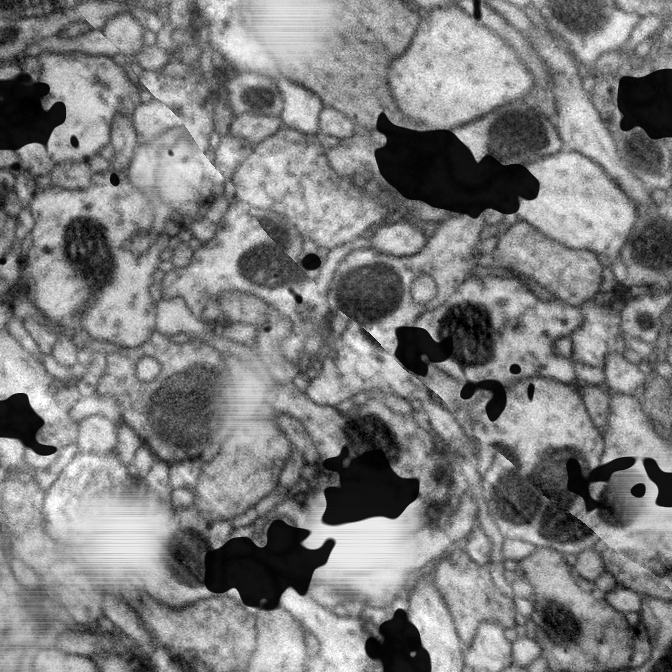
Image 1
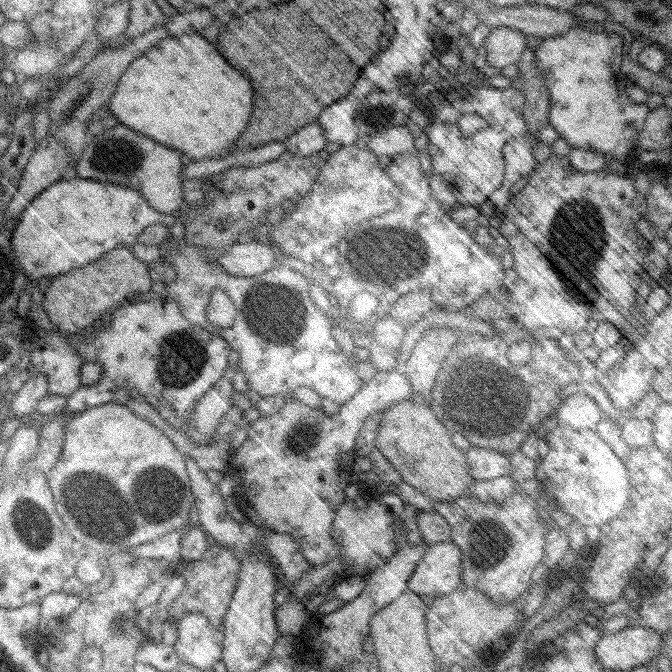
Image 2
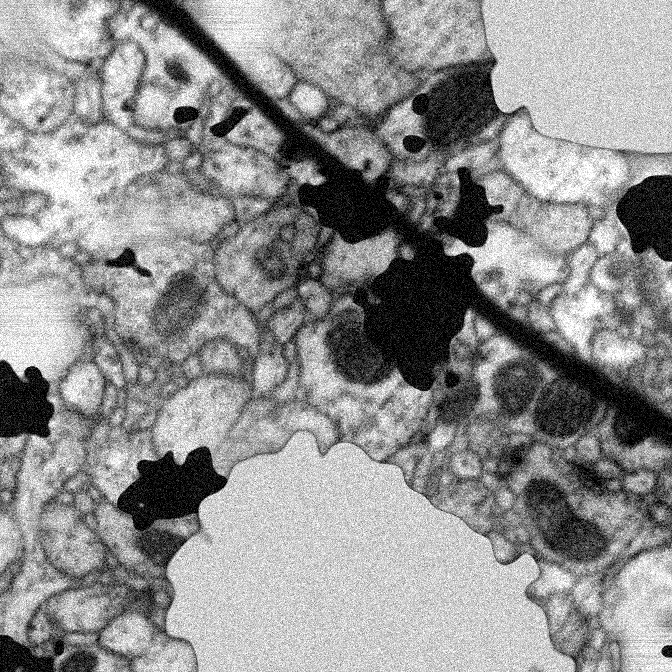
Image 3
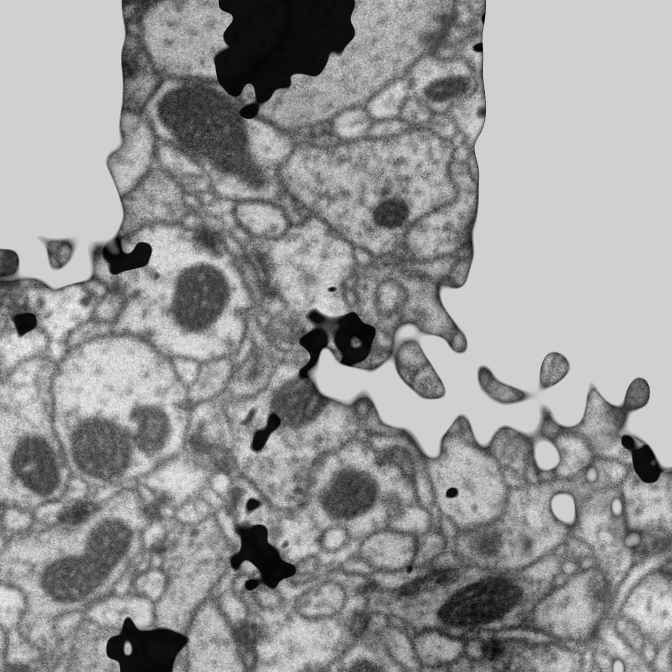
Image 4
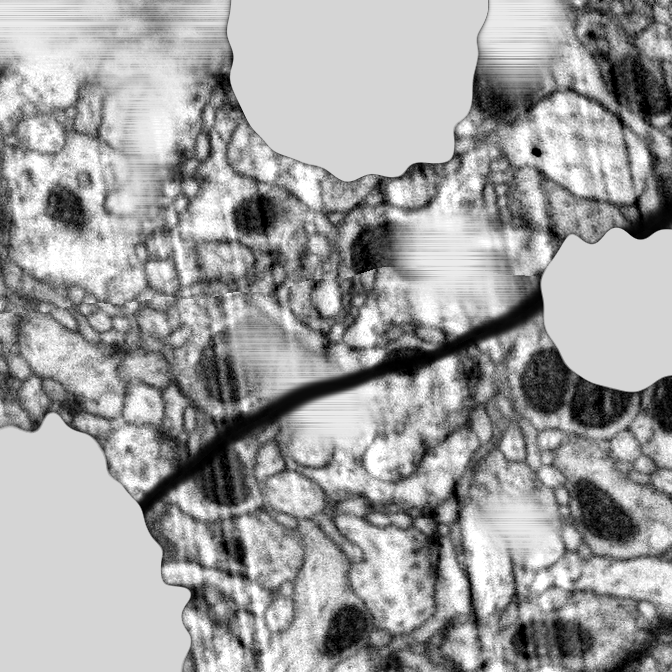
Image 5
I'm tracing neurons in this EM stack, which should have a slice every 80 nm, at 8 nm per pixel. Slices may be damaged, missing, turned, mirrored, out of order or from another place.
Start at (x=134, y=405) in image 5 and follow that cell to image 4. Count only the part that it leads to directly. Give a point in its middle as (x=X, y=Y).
(x=570, y=453)

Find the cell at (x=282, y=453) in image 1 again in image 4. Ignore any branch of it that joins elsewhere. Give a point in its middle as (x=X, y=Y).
(x=468, y=486)

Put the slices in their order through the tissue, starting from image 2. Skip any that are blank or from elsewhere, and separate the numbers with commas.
2, 1, 5, 3, 4

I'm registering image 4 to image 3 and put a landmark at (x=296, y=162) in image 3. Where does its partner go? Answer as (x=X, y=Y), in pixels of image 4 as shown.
(x=389, y=225)

